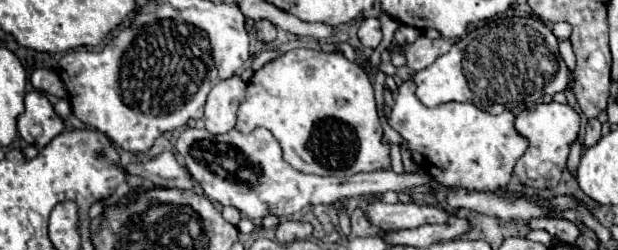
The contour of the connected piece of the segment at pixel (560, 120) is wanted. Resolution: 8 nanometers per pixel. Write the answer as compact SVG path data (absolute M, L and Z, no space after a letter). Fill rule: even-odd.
M540 103L532 109L526 109L516 115L514 129L528 139L526 153L514 165L514 177L520 179L522 185L534 189L554 189L566 169L566 159L570 153L570 145L578 137L580 131L580 115L570 105L560 103Z

